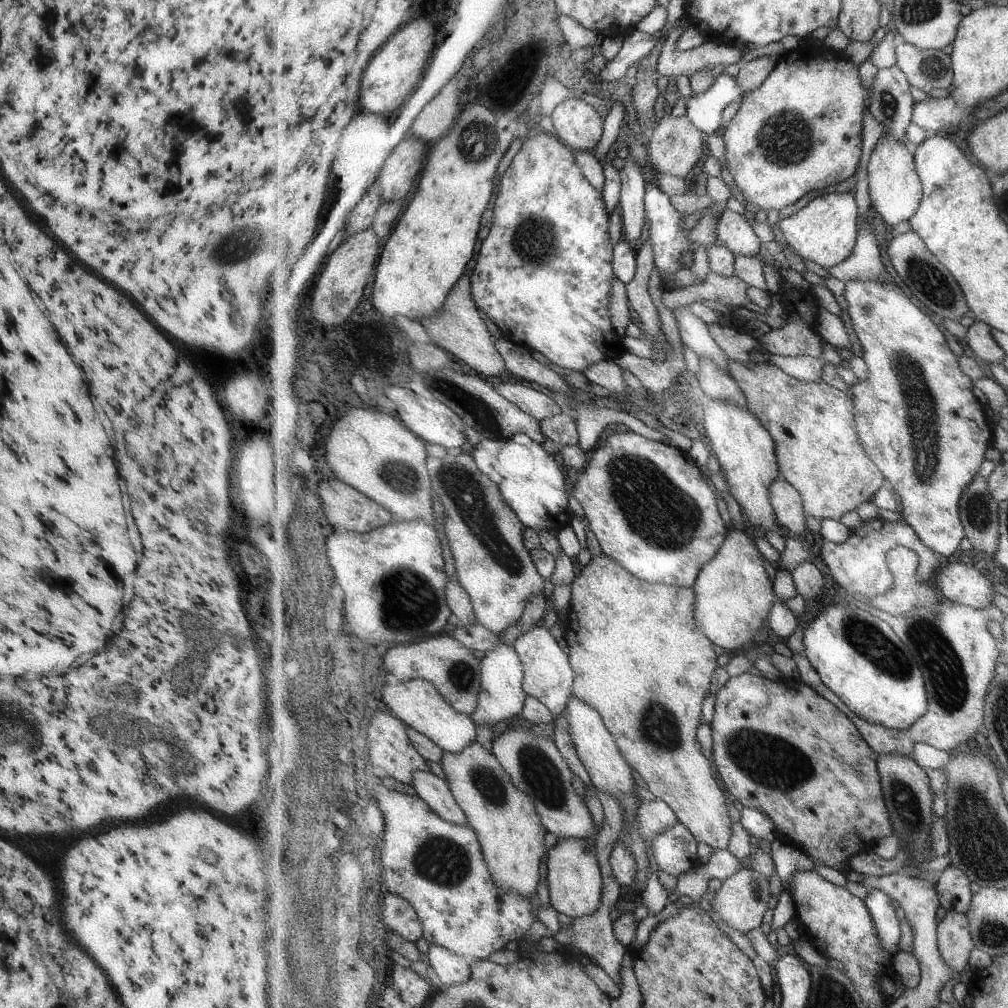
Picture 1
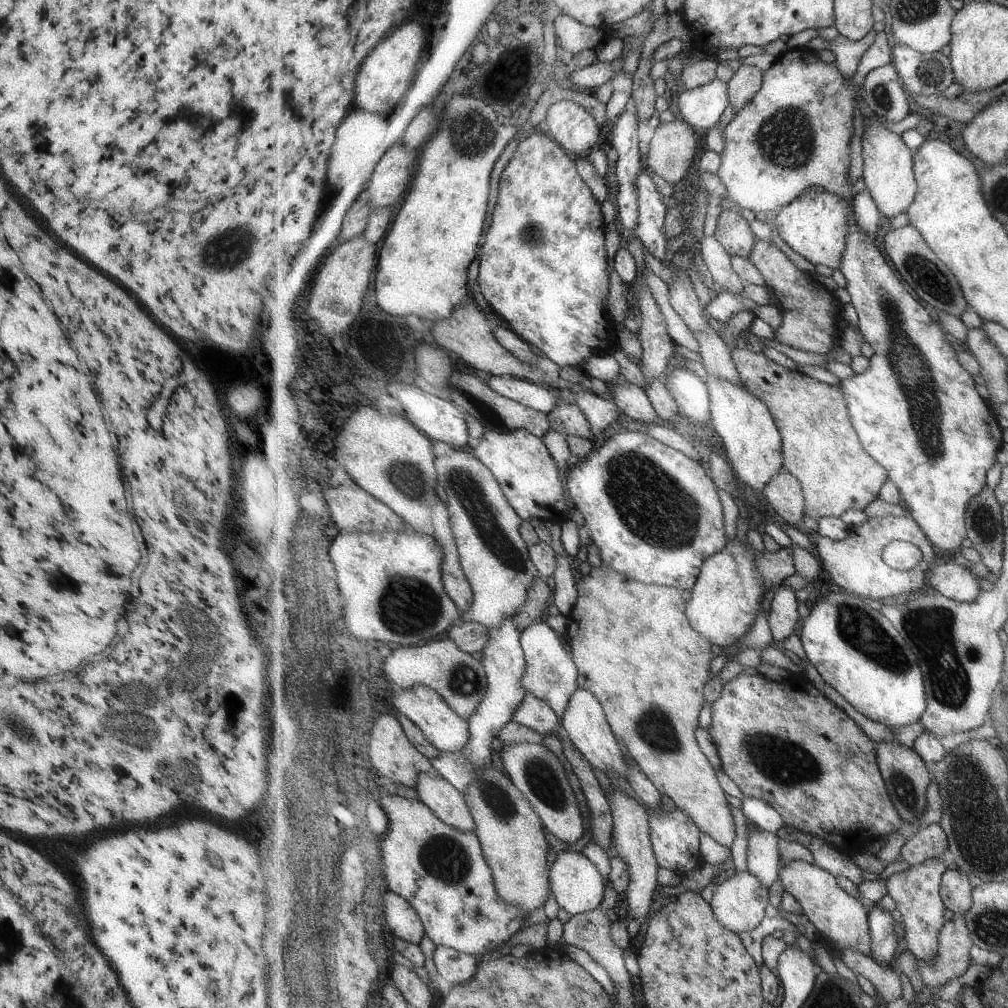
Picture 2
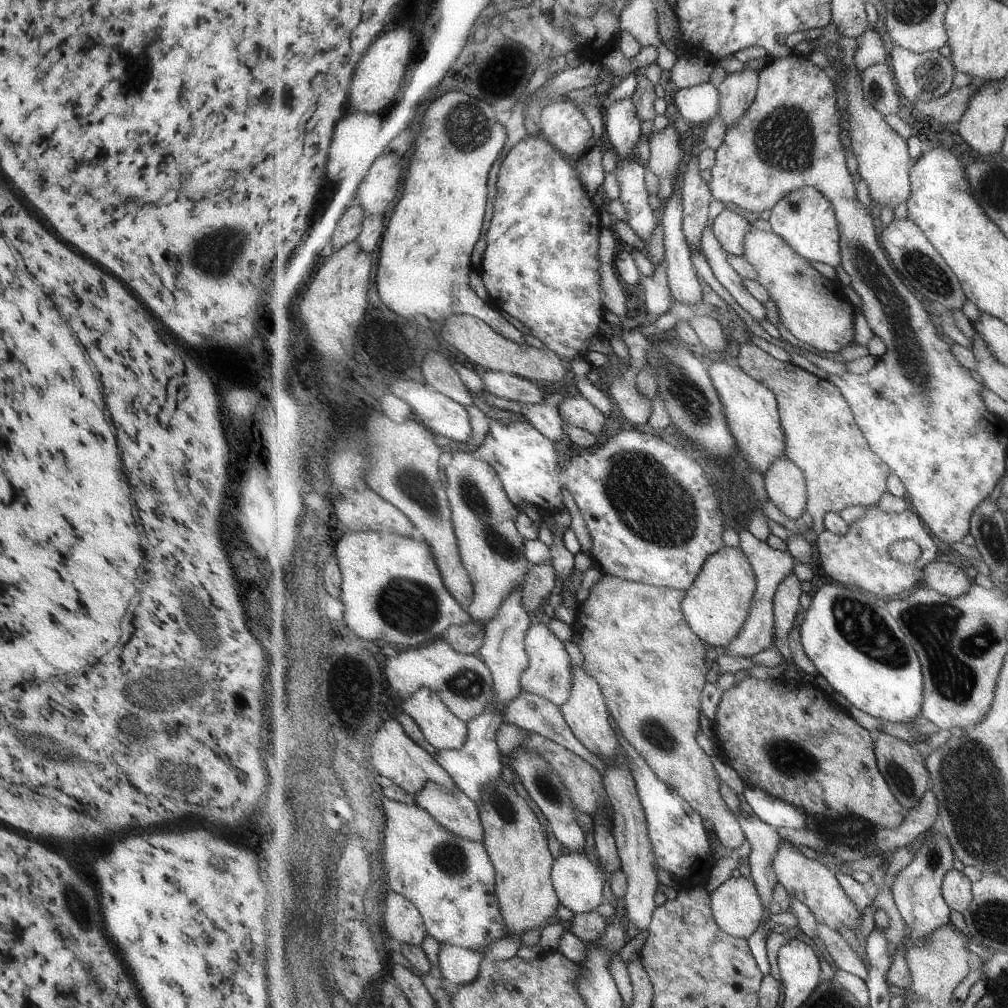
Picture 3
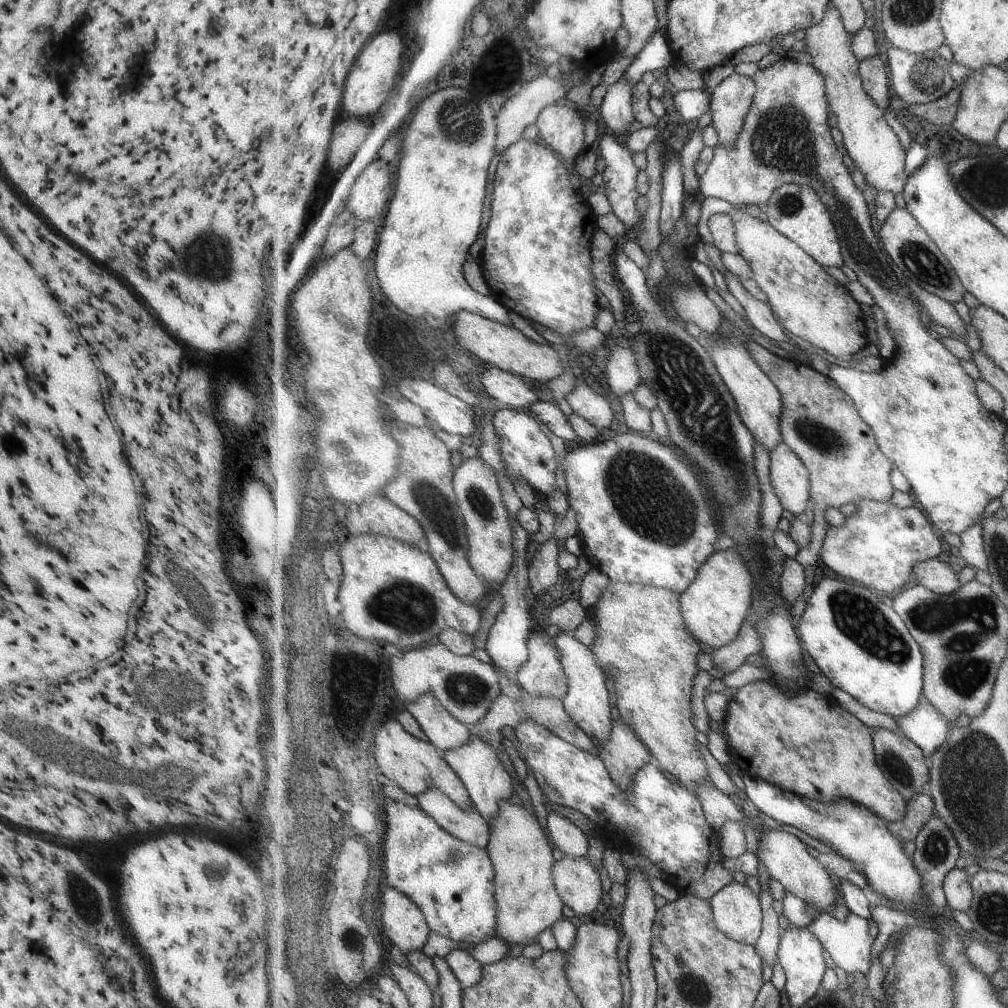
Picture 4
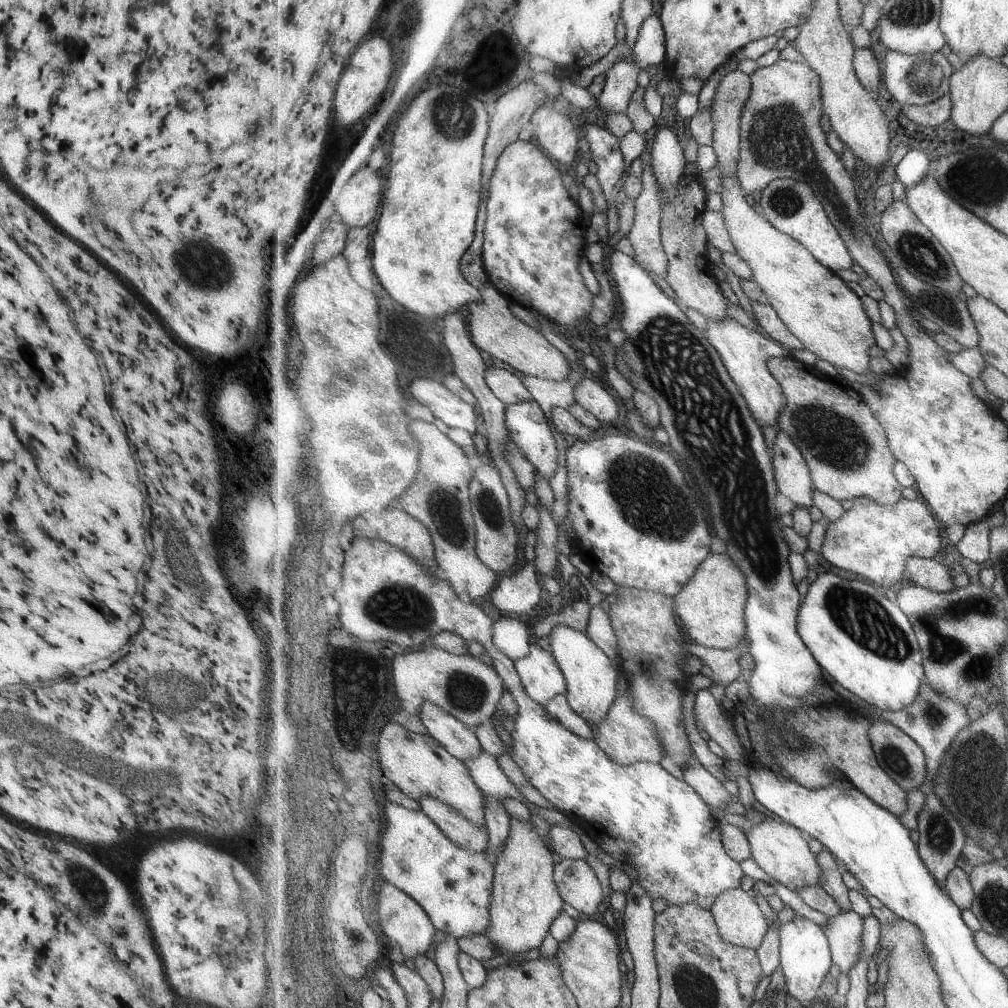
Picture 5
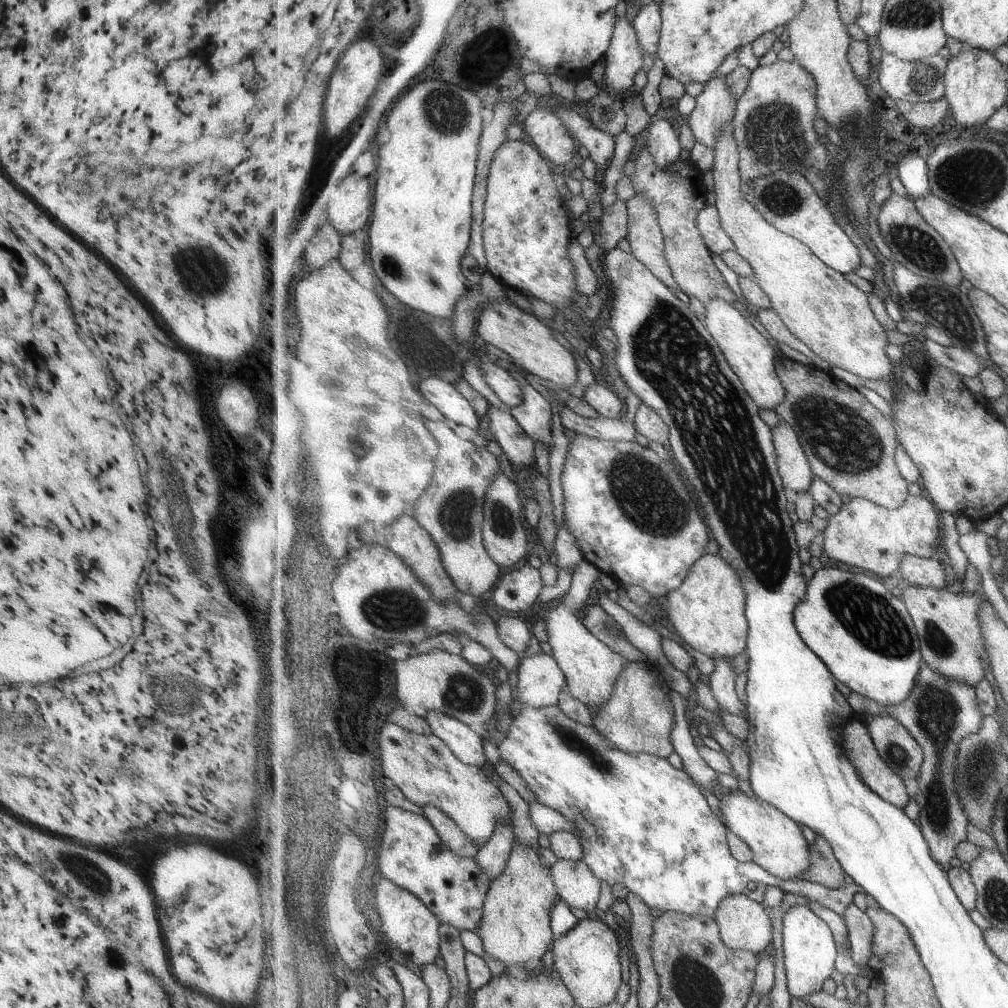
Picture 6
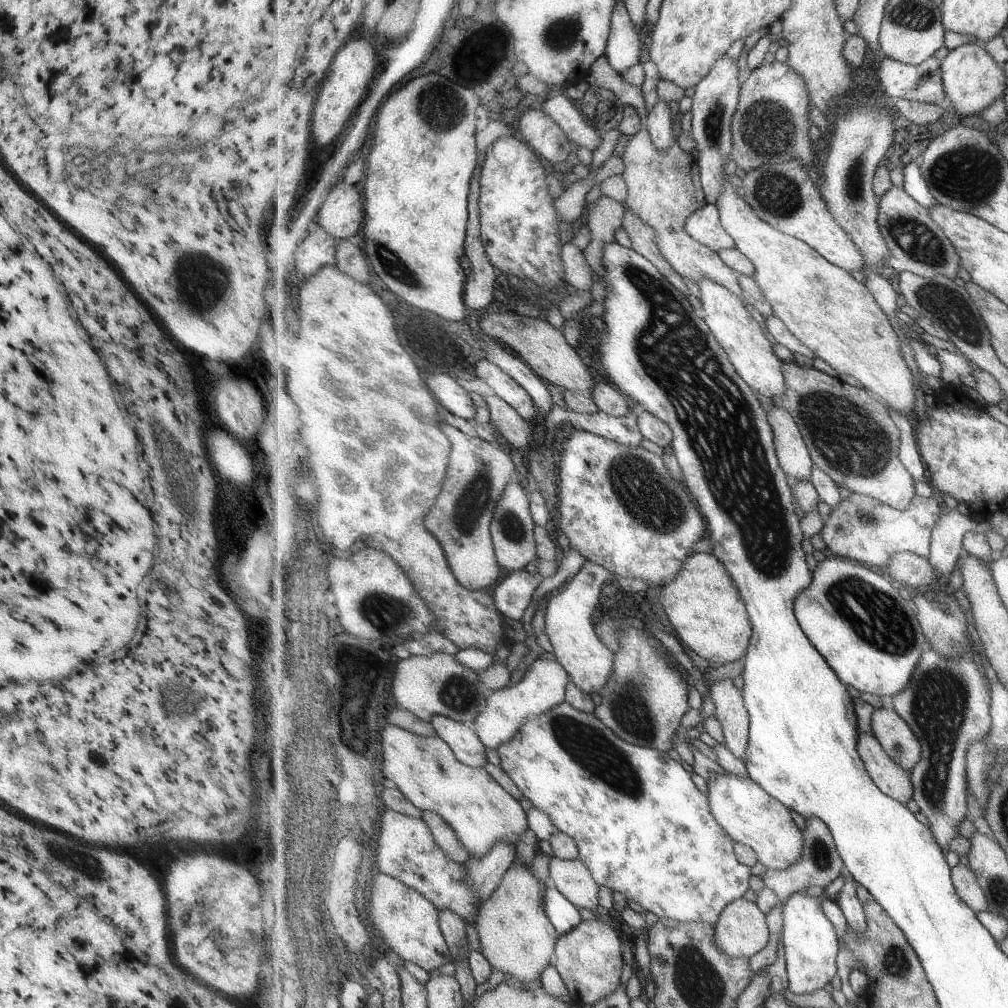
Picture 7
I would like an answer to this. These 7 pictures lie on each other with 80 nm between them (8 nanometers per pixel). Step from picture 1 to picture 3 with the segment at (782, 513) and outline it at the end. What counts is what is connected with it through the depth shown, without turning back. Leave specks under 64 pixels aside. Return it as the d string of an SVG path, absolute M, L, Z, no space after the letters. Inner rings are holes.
M786 454L764 474L767 497L786 516L803 518L808 510L808 484L805 473Z

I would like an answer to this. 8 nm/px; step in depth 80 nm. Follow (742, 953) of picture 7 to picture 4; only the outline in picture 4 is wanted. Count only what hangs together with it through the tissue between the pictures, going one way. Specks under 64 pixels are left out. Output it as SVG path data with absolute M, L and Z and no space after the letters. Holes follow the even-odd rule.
M733 881L712 898L717 927L725 936L757 944L764 927L760 896L747 885Z

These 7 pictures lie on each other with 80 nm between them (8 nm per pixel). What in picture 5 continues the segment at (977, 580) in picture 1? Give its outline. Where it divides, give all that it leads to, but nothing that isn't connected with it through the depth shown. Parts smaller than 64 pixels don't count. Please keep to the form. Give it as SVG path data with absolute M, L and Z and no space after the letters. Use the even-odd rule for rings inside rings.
M913 557L908 560L906 581L942 592L953 590L953 578L947 565L934 559Z

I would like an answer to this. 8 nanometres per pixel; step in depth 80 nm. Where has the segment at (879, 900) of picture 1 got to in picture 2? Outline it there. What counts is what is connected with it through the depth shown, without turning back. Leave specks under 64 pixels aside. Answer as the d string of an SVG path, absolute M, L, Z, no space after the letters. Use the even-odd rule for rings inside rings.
M875 903L870 910L870 927L872 928L871 958L881 966L892 966L898 954L900 937L895 932L895 918L891 911L884 910Z

